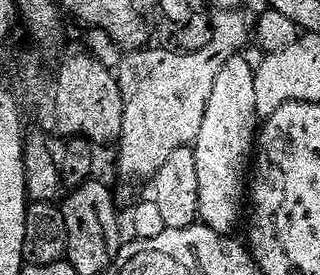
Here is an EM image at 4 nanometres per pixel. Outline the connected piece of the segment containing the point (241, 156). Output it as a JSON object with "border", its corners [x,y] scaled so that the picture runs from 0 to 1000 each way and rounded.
{"border":[[[722,207],[681,258],[681,287],[669,287],[669,331],[656,345],[656,375],[644,389],[644,418],[631,433],[631,476],[606,516],[613,589],[619,593],[619,738],[625,742],[622,800],[669,840],[703,855],[728,844],[725,829],[750,804],[750,771],[769,760],[769,662],[781,644],[781,604],[791,596],[794,531],[806,513],[806,429],[794,375],[794,287],[800,255],[759,207]]]}

